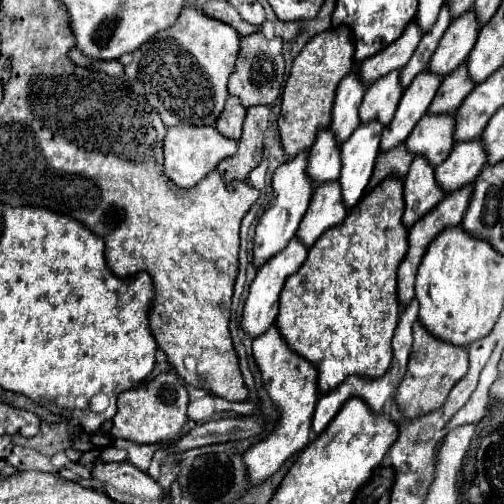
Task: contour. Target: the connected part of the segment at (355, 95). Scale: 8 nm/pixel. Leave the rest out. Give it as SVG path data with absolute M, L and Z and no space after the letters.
M354 70L340 82L340 86L336 90L330 130L338 144L342 144L360 124L358 106L362 102L364 90L366 90L366 86L362 86L362 82L358 80L358 74Z

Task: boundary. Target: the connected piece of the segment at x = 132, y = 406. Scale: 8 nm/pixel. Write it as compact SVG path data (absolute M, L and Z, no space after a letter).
M158 374L154 380L144 382L134 390L126 390L118 396L118 412L112 418L114 426L110 430L110 436L114 440L128 440L136 444L160 444L164 440L170 440L172 436L178 436L184 422L188 420L186 406L188 392L178 374Z

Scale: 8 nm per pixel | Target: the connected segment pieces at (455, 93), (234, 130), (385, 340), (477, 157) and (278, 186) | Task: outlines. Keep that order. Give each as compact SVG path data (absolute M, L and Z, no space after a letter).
M458 66L450 76L446 76L428 108L428 114L454 114L462 100L470 94L474 88L472 80L468 78L466 66Z
M230 96L230 98L226 100L226 106L224 106L218 122L214 124L214 128L216 128L220 134L238 140L240 134L242 134L244 116L246 116L246 108L240 104L240 100L238 100L236 96Z
M386 178L372 188L346 216L346 220L322 234L308 250L302 268L292 274L280 292L280 312L274 322L288 348L318 370L318 390L328 394L348 376L380 378L392 362L392 336L400 318L396 300L396 272L406 256L408 230L402 226L402 180Z
M480 140L458 142L454 144L450 156L436 168L436 182L446 194L452 194L472 184L484 164L486 154L482 150Z
M308 152L298 154L296 158L284 162L282 166L278 166L278 170L274 172L272 178L272 200L268 202L260 222L256 224L256 234L254 234L254 250L252 250L252 264L256 268L260 268L262 264L266 264L270 258L274 258L278 252L284 250L284 246L290 244L290 240L294 238L294 232L302 220L302 214L308 208L310 196L314 192L314 186L306 174L306 158Z

